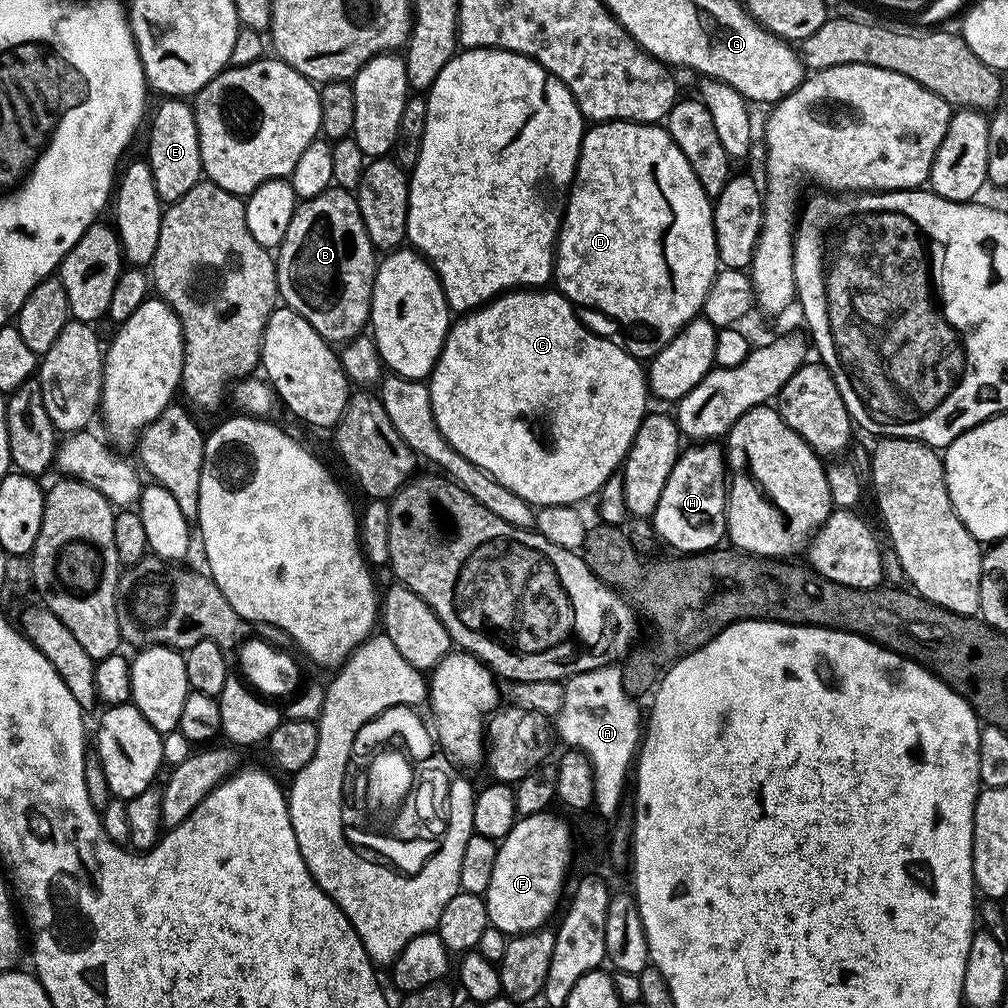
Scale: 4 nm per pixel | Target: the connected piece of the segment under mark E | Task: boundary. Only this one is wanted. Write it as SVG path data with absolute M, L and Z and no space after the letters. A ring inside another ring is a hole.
M168 98L156 108L156 113L151 113L150 124L152 120L152 133L148 136L148 153L146 159L150 170L154 174L154 190L158 190L161 201L165 205L173 204L190 186L194 186L202 179L204 167L202 166L202 154L198 150L198 126L196 125L195 107L184 98Z

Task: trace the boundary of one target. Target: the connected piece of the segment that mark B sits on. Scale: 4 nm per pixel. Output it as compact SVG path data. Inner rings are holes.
M333 186L314 198L300 200L274 259L279 299L302 314L302 318L306 318L306 322L310 322L310 326L314 326L314 330L318 330L329 344L343 346L369 327L378 252L372 247L370 234L366 234L360 207L351 191Z

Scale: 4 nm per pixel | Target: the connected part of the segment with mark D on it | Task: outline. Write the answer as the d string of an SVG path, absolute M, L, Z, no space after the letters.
M606 120L596 122L585 131L580 143L580 157L576 163L576 176L572 180L572 188L568 191L568 204L564 208L564 220L560 224L560 236L556 240L556 258L554 261L554 284L563 296L573 305L584 308L597 308L605 312L612 320L617 320L622 327L628 328L626 347L631 356L641 362L651 361L653 356L686 327L691 320L701 315L704 299L714 282L718 271L716 258L716 239L714 238L713 197L702 190L702 182L698 182L698 174L690 170L690 162L686 162L686 154L678 150L674 138L670 138L667 127L655 124L635 124L633 120Z

